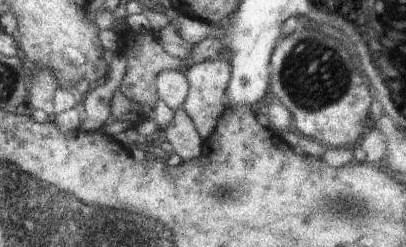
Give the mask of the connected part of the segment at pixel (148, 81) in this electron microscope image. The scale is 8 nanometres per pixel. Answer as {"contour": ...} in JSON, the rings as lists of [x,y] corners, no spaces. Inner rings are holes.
{"contour":[[[153,30],[147,33],[133,31],[123,33],[119,37],[119,51],[123,51],[127,56],[127,70],[120,90],[127,99],[149,107],[153,107],[160,99],[156,85],[159,72],[175,68],[183,69],[188,65],[179,57],[167,53],[159,41],[158,33]]]}

